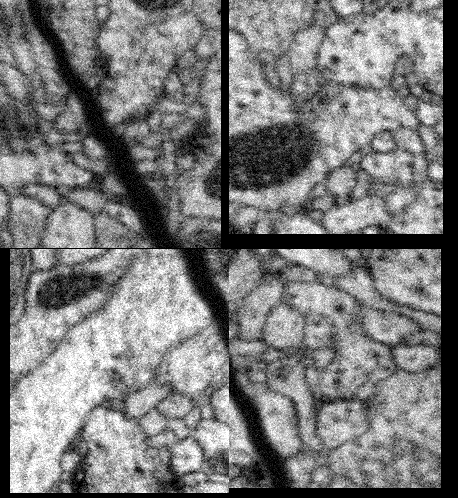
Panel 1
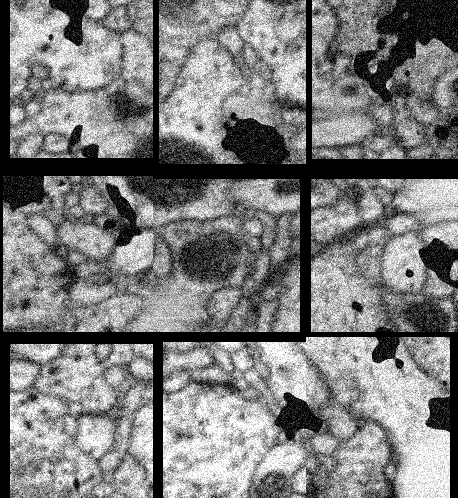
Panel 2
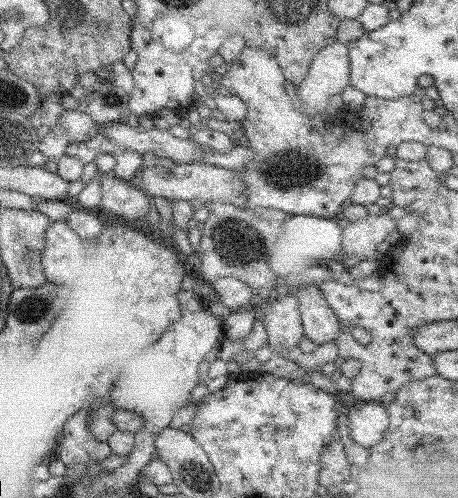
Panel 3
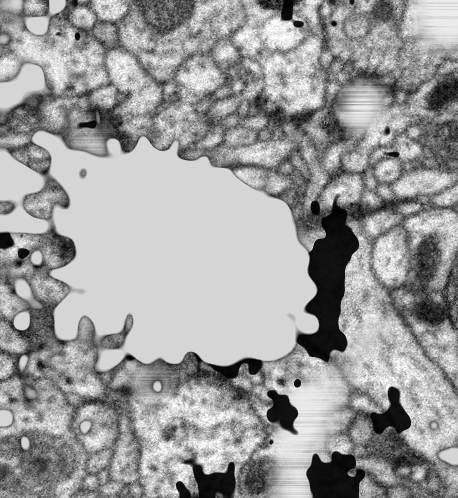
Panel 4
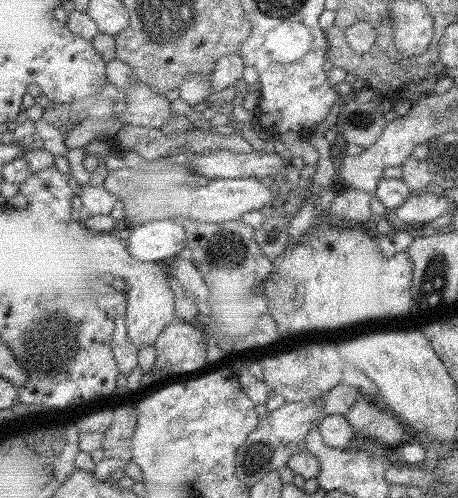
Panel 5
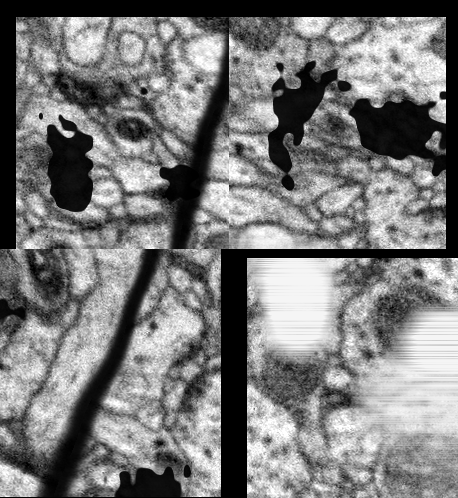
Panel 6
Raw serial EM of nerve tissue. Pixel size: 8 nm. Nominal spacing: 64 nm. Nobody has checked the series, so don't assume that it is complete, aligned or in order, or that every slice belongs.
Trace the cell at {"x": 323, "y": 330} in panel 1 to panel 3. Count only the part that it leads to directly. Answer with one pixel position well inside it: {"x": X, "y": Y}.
{"x": 441, "y": 270}

